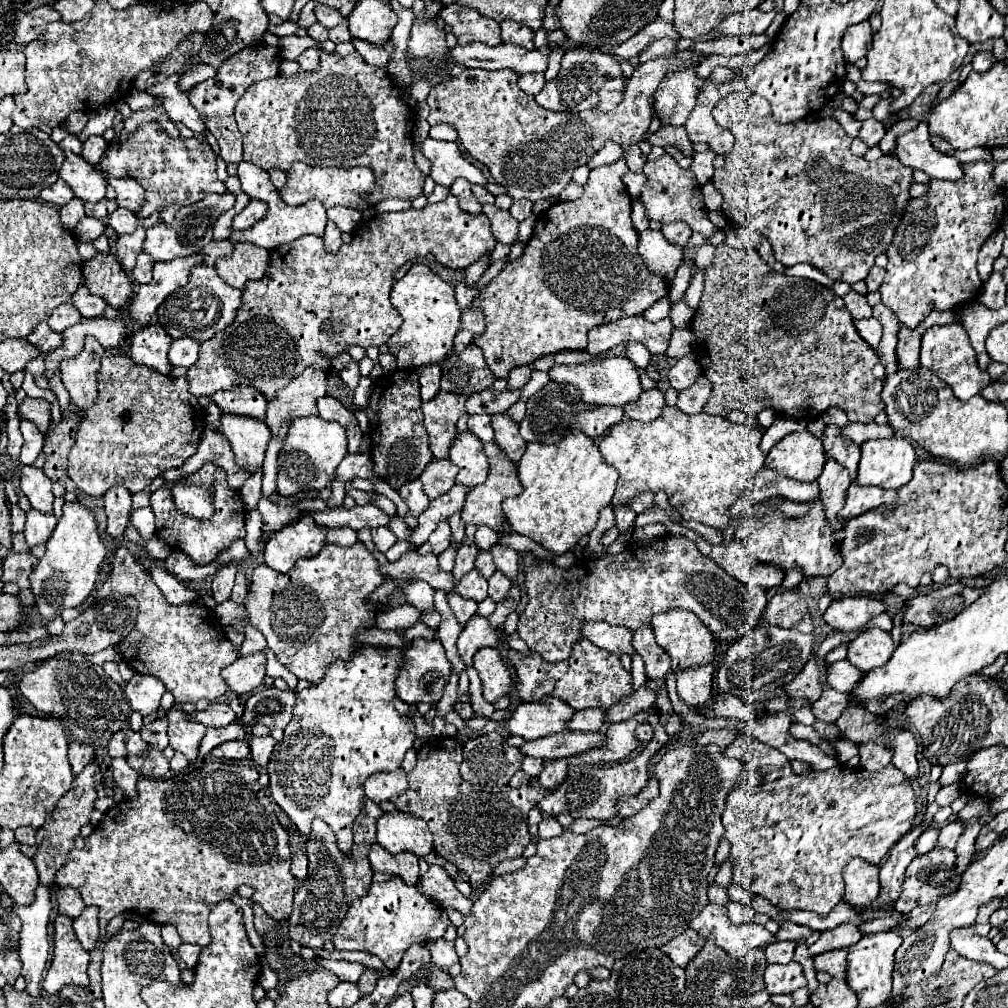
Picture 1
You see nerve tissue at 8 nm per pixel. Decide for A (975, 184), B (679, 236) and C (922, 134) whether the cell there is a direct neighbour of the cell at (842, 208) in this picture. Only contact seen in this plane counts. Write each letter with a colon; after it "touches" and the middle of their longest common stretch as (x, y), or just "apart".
A: touches (897, 224)
B: apart
C: touches (901, 161)

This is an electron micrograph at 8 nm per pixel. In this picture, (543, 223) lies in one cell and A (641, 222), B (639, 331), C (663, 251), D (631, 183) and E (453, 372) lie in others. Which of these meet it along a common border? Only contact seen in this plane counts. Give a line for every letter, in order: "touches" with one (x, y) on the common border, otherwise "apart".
A: touches (632, 221)
B: touches (606, 323)
C: touches (645, 263)
D: touches (623, 184)
E: touches (485, 360)

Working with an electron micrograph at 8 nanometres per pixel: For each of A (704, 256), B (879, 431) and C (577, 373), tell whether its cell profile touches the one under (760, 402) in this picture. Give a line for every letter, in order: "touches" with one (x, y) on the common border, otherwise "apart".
A: touches (713, 259)
B: touches (862, 422)
C: apart

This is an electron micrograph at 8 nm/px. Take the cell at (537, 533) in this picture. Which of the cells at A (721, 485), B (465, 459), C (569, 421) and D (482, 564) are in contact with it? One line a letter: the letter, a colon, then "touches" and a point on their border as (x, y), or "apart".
A: touches (611, 467)
B: apart
C: touches (563, 438)
D: apart

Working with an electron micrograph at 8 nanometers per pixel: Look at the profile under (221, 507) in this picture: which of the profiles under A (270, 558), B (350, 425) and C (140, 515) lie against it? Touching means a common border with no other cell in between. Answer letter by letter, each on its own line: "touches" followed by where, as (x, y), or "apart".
A: apart
B: apart
C: touches (154, 519)

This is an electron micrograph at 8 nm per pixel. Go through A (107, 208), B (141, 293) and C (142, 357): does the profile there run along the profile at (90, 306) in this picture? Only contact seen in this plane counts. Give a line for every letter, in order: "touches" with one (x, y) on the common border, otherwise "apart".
A: apart
B: apart
C: apart

